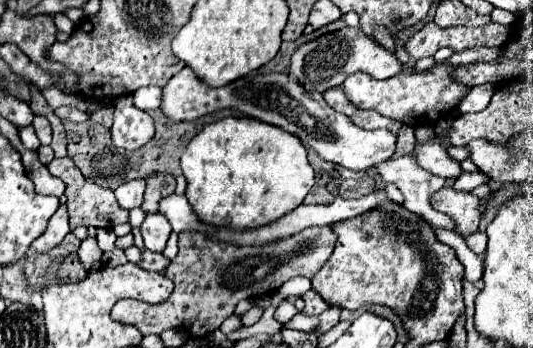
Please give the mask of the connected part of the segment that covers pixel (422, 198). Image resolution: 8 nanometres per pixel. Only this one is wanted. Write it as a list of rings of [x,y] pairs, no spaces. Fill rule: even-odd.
[[[411,155],[379,163],[375,169],[385,183],[393,183],[405,195],[405,209],[423,217],[431,227],[455,231],[453,219],[435,211],[429,203],[431,193],[445,187],[447,179],[435,177],[433,173],[421,169]]]

